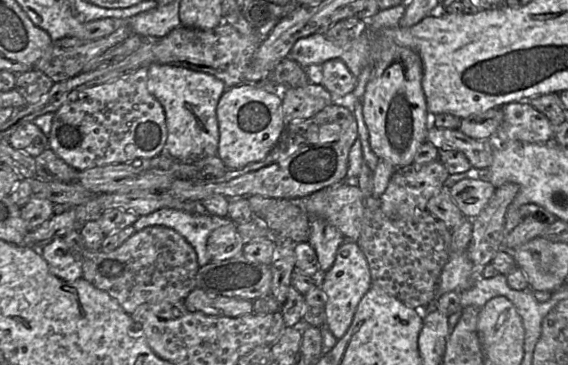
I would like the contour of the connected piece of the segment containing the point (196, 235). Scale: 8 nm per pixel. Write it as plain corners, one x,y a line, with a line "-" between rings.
162,208
148,215
139,216
133,224
136,231
148,226
165,226
183,236
193,247
199,266
207,264
211,259
207,252
207,239
217,227
232,223
229,218
204,213
189,213
185,211

